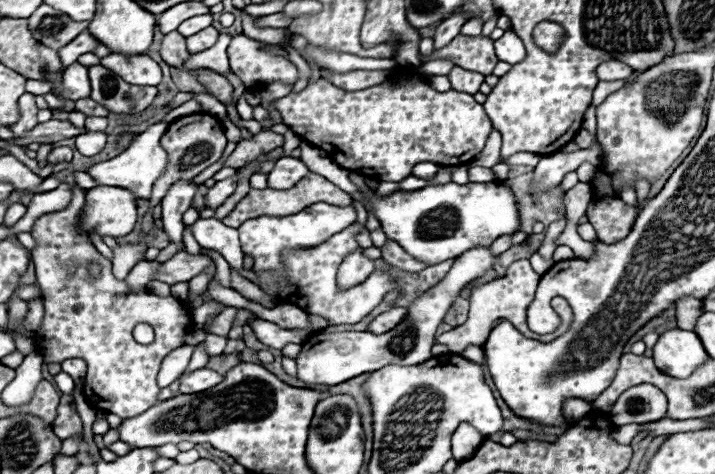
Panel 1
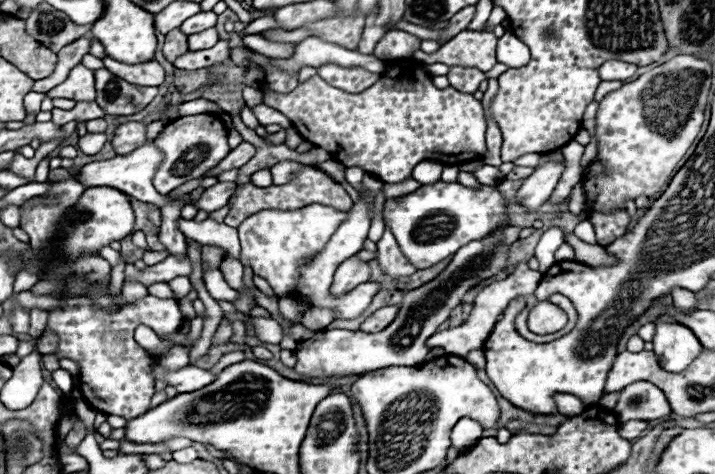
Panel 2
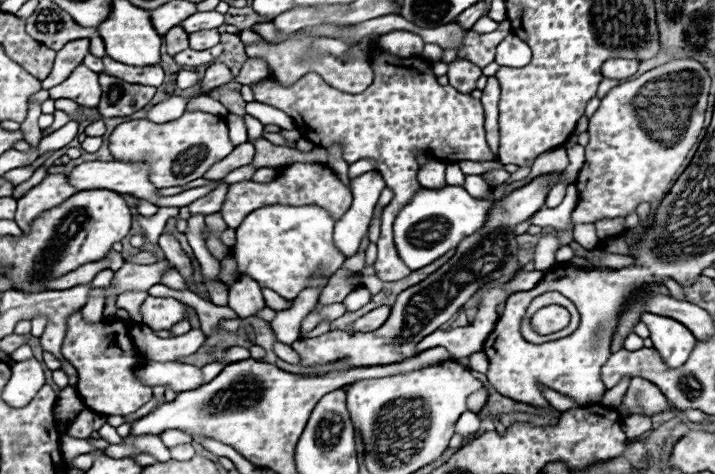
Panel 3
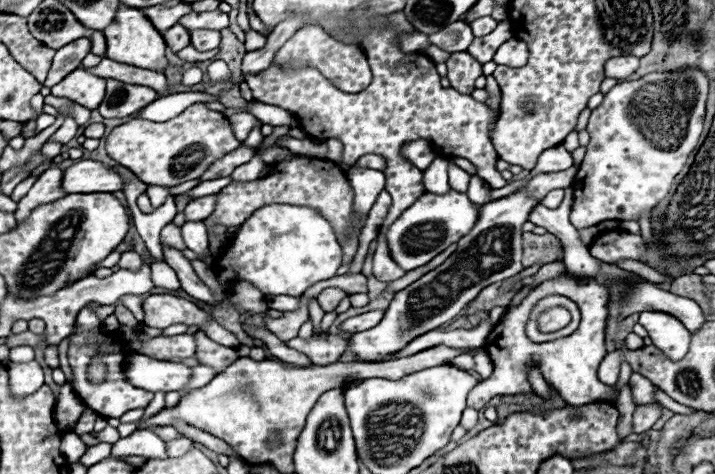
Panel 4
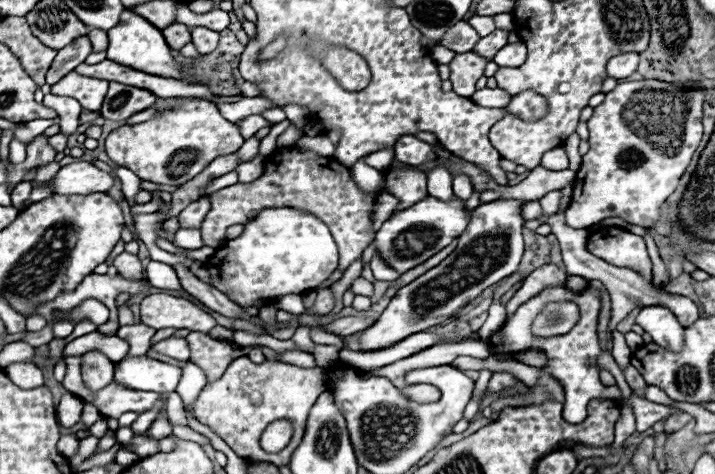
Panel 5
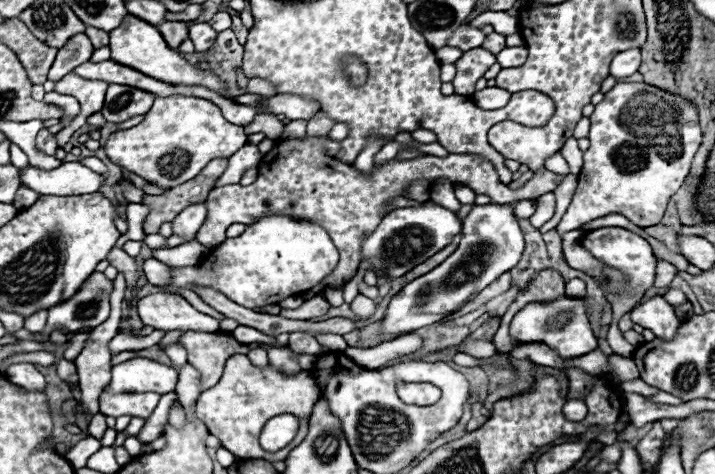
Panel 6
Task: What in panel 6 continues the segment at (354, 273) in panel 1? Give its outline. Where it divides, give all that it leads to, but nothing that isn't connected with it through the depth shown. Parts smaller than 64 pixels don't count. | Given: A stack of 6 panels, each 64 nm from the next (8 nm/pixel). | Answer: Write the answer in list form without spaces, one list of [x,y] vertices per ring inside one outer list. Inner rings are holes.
[[[314,296],[312,300],[306,300],[300,308],[282,308],[280,310],[280,316],[284,318],[292,318],[292,320],[310,320],[310,318],[316,318],[316,316],[324,316],[328,312],[330,304],[322,298],[322,296]]]

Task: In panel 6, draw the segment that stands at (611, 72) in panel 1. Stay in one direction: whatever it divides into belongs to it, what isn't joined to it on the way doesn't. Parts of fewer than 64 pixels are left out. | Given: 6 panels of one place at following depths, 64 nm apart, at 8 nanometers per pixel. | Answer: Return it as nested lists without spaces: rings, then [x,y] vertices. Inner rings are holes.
[[[628,48],[624,52],[618,52],[610,64],[610,74],[618,80],[628,78],[632,74],[638,72],[642,64],[642,56],[640,56],[640,48]]]

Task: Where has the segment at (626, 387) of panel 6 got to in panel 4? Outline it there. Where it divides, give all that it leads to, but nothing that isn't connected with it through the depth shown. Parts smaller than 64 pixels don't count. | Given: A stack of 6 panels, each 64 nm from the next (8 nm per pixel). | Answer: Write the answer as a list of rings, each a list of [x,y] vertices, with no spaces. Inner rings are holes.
[[[657,389],[655,392],[655,398],[662,407],[676,414],[691,415],[695,413],[695,410],[677,403],[676,401],[671,399],[666,393],[659,389]]]

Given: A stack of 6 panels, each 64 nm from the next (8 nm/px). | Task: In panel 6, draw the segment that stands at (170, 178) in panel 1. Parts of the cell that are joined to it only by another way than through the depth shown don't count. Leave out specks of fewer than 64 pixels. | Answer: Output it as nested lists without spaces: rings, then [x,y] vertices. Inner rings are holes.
[[[174,94],[156,98],[138,126],[110,134],[104,148],[114,164],[136,172],[160,188],[172,188],[192,180],[210,160],[230,158],[244,144],[244,128],[224,120],[214,102],[206,98]]]

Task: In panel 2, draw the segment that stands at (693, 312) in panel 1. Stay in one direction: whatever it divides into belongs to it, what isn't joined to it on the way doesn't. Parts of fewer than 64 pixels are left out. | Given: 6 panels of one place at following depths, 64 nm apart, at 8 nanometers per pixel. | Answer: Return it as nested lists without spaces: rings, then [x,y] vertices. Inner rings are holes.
[[[674,288],[674,290],[672,290],[672,300],[674,300],[674,304],[676,304],[680,310],[692,310],[692,308],[696,308],[696,298],[694,298],[694,294],[688,292],[688,290]]]

